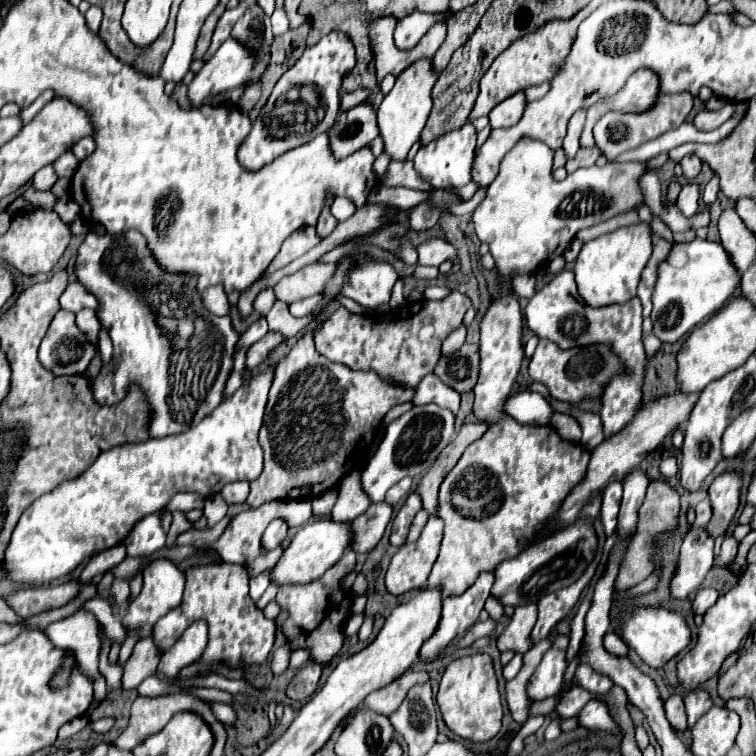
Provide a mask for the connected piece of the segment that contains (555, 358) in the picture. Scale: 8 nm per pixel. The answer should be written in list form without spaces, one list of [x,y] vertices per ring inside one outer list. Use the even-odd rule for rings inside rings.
[[[541,339],[531,363],[529,363],[529,375],[535,381],[541,381],[549,387],[551,395],[559,401],[581,401],[585,397],[599,397],[605,383],[621,371],[619,359],[609,351],[607,345],[587,345],[587,347],[571,347],[571,349],[559,349],[557,343],[549,343],[547,339]]]

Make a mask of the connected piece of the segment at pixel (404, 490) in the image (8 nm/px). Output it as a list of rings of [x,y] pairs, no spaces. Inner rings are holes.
[[[401,479],[401,483],[395,483],[386,493],[386,501],[391,505],[397,505],[401,499],[405,499],[411,493],[411,479]]]

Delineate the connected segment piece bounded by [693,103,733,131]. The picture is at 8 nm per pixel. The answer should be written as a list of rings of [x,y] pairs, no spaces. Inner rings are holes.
[[[725,103],[725,107],[719,111],[707,111],[705,109],[705,111],[697,113],[693,119],[693,125],[699,131],[711,131],[711,129],[717,129],[719,125],[723,125],[731,115],[733,115],[733,103]]]

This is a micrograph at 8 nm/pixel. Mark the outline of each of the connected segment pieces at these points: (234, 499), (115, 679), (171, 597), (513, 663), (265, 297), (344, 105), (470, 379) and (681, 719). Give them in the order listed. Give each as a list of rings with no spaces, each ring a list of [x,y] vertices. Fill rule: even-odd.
[[[235,481],[235,483],[227,483],[221,489],[221,495],[227,503],[243,503],[247,499],[249,493],[249,481]]]
[[[106,637],[101,638],[101,647],[99,655],[99,671],[105,677],[108,689],[115,690],[121,688],[121,678],[123,675],[123,667],[120,664],[111,665],[108,661],[111,642]]]
[[[159,557],[159,559],[151,561],[143,569],[143,587],[141,587],[141,593],[131,603],[129,613],[121,619],[123,627],[129,627],[129,629],[137,629],[139,627],[141,629],[141,637],[149,637],[153,623],[157,623],[159,617],[163,617],[169,609],[173,609],[173,607],[177,607],[181,603],[183,587],[185,587],[185,577],[175,567],[175,563],[171,559]]]
[[[517,653],[507,665],[503,665],[503,677],[505,677],[507,681],[511,681],[511,679],[517,675],[517,671],[521,669],[521,659],[523,659],[523,655]]]
[[[263,289],[263,291],[257,295],[257,299],[255,299],[255,311],[259,309],[259,315],[267,315],[275,301],[277,301],[277,299],[275,299],[273,289]]]
[[[358,89],[350,93],[343,93],[341,95],[341,111],[347,111],[359,103],[363,103],[369,97],[369,91],[367,89]]]
[[[465,343],[457,353],[449,357],[449,361],[447,357],[441,357],[433,373],[459,393],[473,391],[479,379],[479,345]]]
[[[671,695],[665,701],[665,713],[667,713],[669,723],[673,723],[673,727],[687,729],[687,715],[685,715],[685,707],[683,707],[683,695]]]

